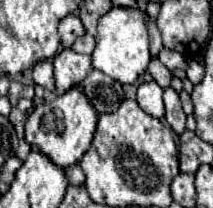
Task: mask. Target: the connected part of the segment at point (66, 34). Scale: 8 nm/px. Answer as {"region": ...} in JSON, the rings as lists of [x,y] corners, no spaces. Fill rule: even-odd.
{"region":[[[65,16],[59,24],[59,38],[61,38],[61,44],[63,48],[71,48],[73,46],[73,40],[77,40],[79,36],[85,34],[85,28],[81,24],[81,20],[77,16]]]}

